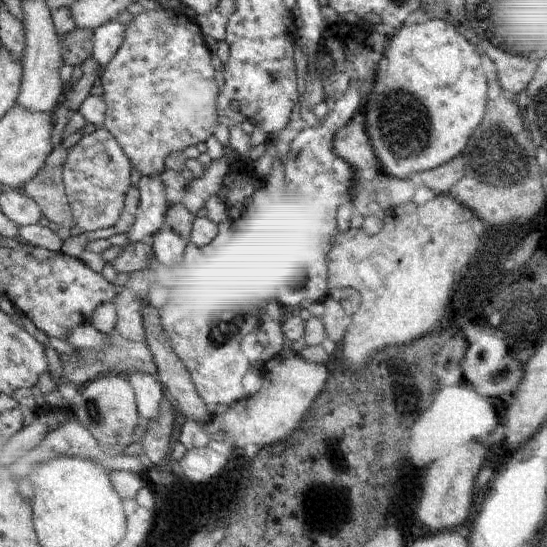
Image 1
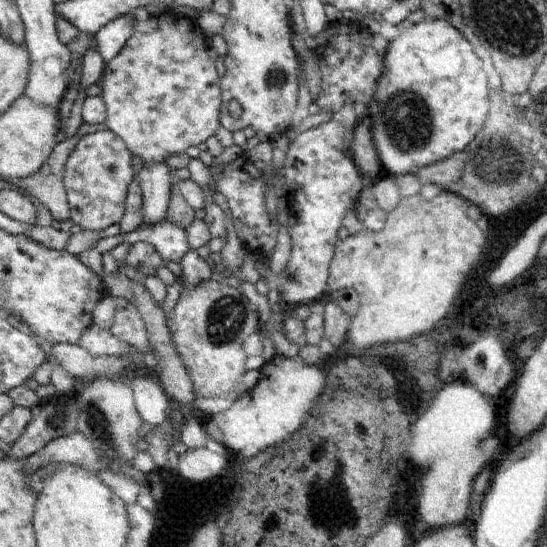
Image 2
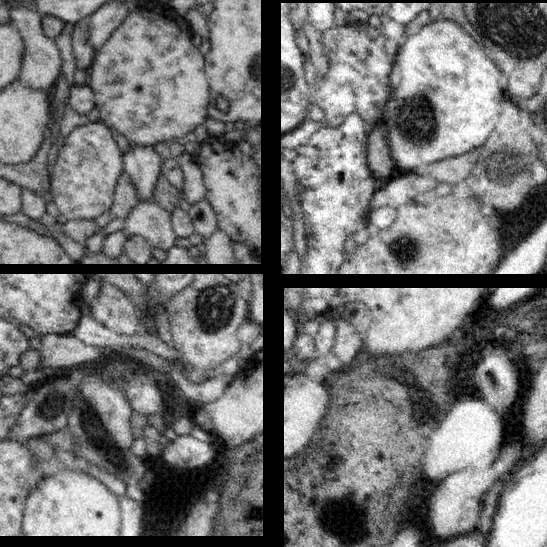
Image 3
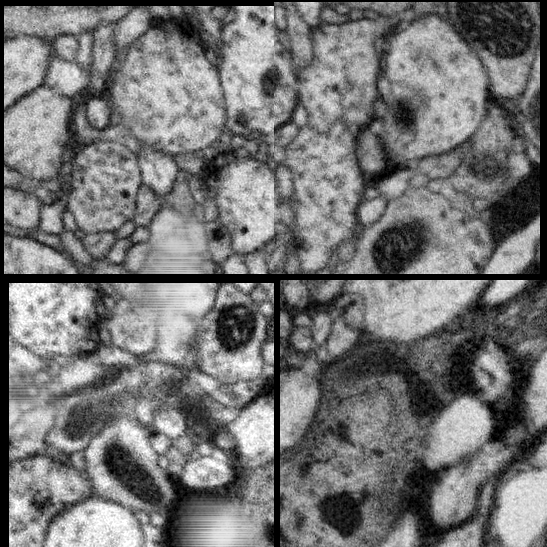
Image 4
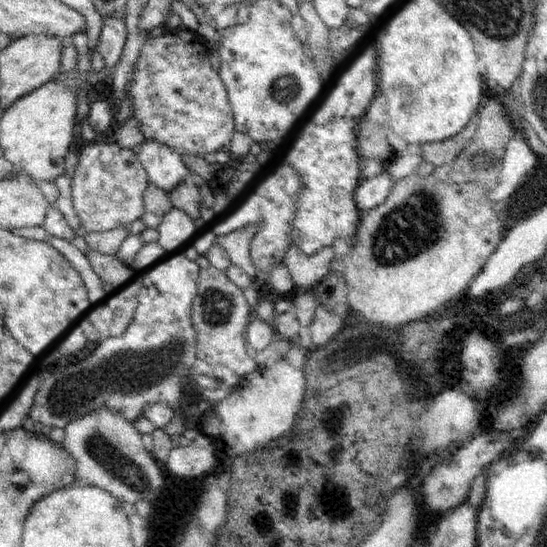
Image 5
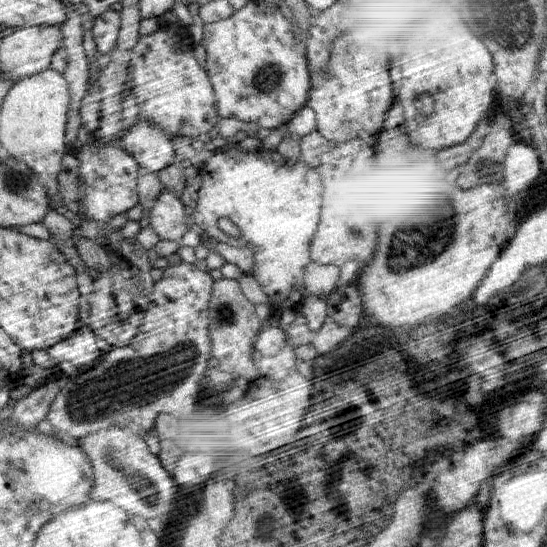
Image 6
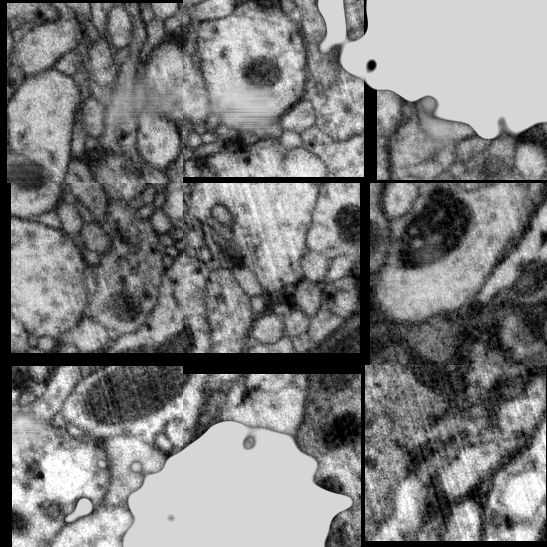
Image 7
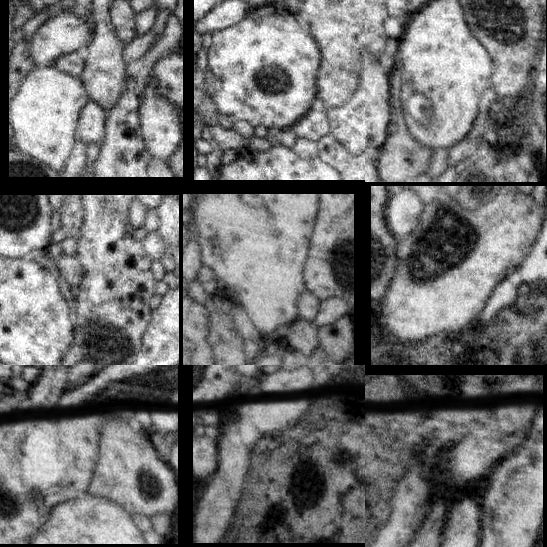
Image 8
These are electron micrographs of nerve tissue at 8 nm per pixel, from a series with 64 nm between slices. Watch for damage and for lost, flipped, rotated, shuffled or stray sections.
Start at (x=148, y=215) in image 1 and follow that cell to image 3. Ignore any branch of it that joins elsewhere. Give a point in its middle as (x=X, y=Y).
(x=143, y=163)

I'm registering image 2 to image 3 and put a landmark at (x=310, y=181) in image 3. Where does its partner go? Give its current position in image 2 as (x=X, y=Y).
(x=303, y=178)

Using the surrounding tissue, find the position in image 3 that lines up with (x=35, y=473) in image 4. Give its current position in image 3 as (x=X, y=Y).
(x=15, y=452)

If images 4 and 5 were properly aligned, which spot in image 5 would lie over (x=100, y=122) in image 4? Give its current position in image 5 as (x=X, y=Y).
(x=104, y=124)

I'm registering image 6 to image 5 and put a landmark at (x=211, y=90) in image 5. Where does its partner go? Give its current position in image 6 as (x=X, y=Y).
(x=200, y=80)

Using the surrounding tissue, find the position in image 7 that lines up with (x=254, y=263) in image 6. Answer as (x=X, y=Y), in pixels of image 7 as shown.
(x=249, y=251)

